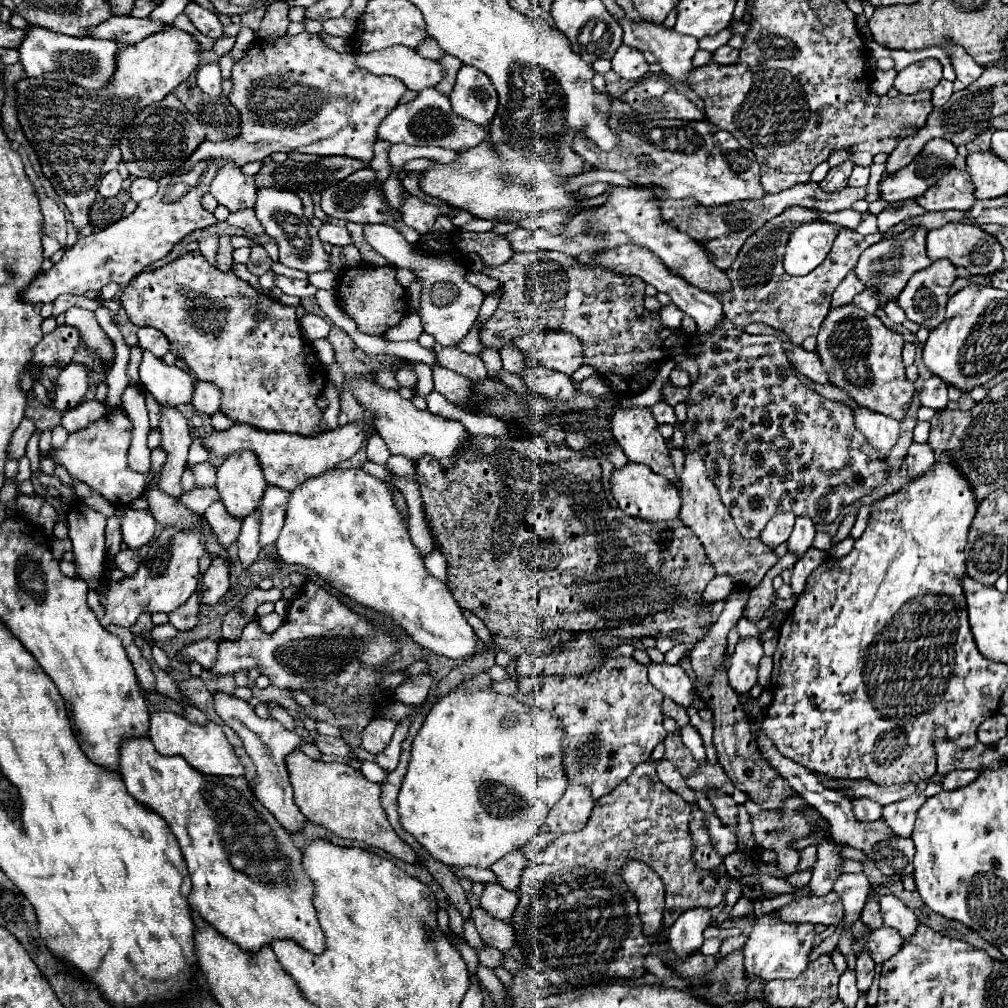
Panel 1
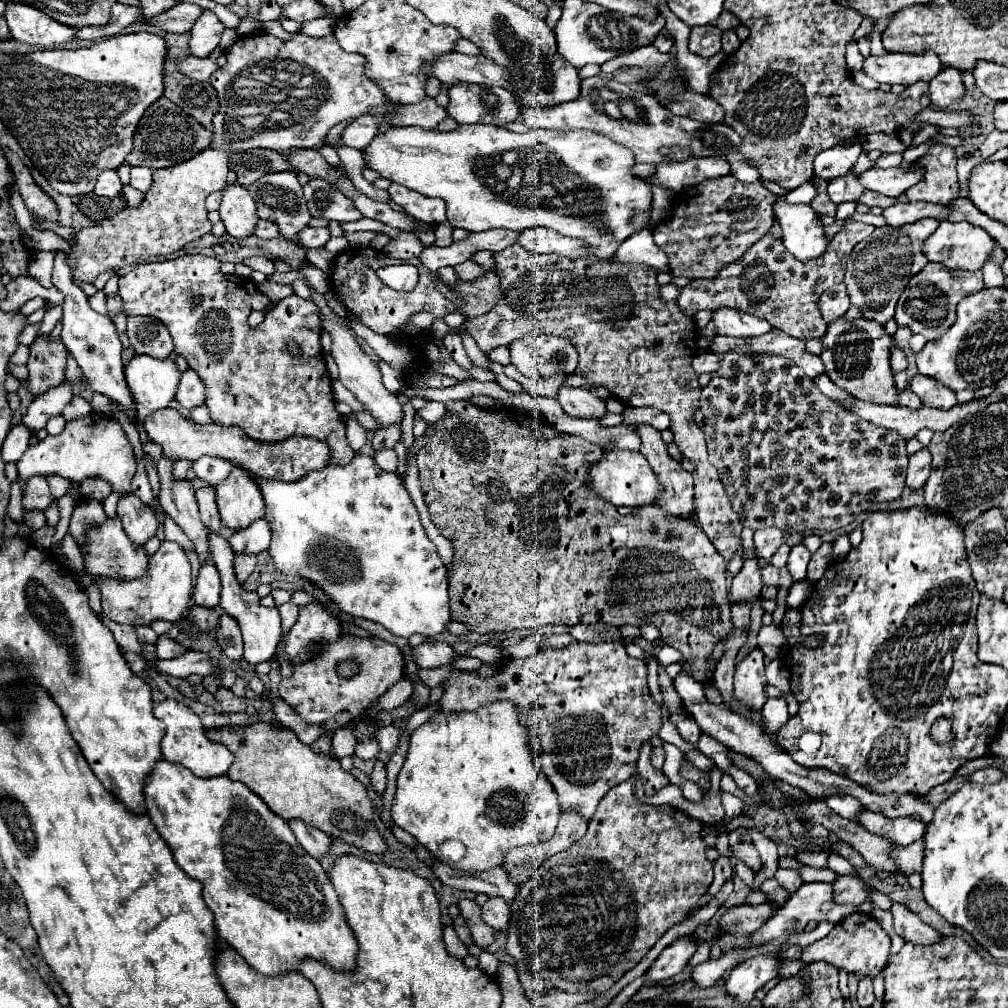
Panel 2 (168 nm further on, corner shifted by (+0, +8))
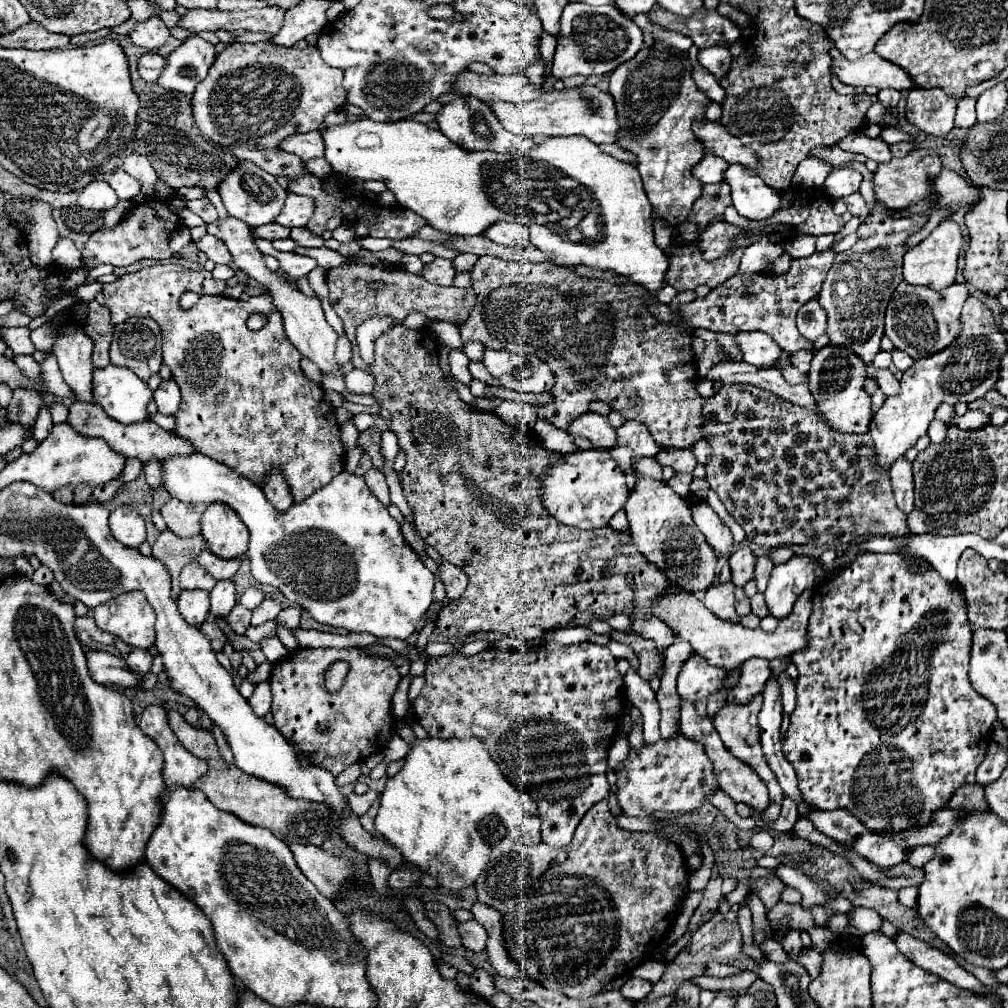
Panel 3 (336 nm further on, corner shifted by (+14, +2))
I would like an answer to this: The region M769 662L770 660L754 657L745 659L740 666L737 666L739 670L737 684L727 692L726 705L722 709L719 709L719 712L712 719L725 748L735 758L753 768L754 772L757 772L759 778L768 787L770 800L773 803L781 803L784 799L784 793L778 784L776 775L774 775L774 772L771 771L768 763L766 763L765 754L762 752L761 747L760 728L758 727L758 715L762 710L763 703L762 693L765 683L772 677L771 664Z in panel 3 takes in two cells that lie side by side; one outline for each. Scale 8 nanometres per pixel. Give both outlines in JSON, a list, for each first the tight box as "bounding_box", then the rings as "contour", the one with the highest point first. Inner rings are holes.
[{"bounding_box":[726,658,770,704],"contour":[[[748,658],[740,666],[739,679],[727,692],[726,703],[747,704],[754,696],[762,695],[765,683],[770,680],[770,660],[763,658]]]},{"bounding_box":[713,696,784,803],"contour":[[[754,696],[747,704],[732,704],[726,703],[726,705],[719,709],[719,712],[714,716],[713,722],[719,737],[722,740],[722,744],[729,750],[730,754],[733,754],[735,758],[741,760],[742,763],[753,768],[754,772],[757,772],[759,778],[765,782],[770,794],[770,800],[775,803],[781,803],[784,799],[784,793],[781,786],[778,784],[776,775],[769,768],[766,763],[765,754],[762,752],[761,747],[761,733],[758,727],[758,715],[762,710],[763,696]]]}]

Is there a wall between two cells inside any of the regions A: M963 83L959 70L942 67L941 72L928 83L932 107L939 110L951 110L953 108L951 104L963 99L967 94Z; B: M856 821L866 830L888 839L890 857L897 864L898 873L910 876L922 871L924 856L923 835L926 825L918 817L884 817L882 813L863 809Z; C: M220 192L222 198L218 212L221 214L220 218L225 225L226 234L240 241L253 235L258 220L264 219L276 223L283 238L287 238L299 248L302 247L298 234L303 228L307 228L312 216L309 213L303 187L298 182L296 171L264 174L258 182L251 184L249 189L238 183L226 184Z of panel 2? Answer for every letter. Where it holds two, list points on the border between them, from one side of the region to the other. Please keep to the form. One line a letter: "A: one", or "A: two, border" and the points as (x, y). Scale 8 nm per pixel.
A: one
B: two, border (921, 839), (907, 845), (888, 841)
C: two, border (248, 189), (255, 205), (256, 214), (260, 218)

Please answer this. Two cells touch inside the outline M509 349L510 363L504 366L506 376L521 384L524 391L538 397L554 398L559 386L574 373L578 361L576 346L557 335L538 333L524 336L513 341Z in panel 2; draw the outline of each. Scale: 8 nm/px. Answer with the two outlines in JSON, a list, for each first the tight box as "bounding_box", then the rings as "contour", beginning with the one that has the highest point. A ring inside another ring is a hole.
[{"bounding_box":[509,334,578,380],"contour":[[[531,334],[509,345],[510,363],[519,373],[538,380],[562,373],[574,373],[578,352],[567,338]]]},{"bounding_box":[504,363,572,398],"contour":[[[511,363],[504,366],[504,371],[508,378],[521,384],[524,391],[529,392],[529,394],[533,396],[549,398],[554,398],[554,396],[557,395],[559,386],[562,386],[564,380],[567,380],[567,378],[572,376],[572,373],[562,373],[534,380],[534,378],[519,373],[519,370],[516,370],[516,366],[511,365]]]}]

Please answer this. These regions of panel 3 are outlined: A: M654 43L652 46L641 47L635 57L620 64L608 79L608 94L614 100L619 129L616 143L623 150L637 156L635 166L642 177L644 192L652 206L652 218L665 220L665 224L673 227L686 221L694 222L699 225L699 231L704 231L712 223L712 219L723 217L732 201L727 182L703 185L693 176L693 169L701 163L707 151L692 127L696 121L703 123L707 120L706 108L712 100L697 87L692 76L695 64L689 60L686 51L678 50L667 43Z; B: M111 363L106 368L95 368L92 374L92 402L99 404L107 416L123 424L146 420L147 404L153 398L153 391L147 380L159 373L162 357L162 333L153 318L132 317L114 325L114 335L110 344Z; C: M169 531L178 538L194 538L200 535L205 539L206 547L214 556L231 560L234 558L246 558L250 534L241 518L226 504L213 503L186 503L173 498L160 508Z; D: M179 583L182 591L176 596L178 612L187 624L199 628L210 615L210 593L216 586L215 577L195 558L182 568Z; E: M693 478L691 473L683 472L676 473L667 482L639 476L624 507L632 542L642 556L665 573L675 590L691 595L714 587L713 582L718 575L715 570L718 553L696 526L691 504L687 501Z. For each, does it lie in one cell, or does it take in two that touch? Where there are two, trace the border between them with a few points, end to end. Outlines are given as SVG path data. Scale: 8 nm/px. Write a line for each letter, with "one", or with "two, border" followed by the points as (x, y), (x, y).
A: two, border (703, 185), (700, 195), (692, 203), (692, 208), (687, 216), (688, 220)
B: two, border (111, 363), (128, 367), (146, 382)
C: two, border (208, 505), (199, 520), (200, 534)
D: two, border (182, 590), (204, 589), (209, 593)
E: two, border (666, 482), (676, 492), (686, 500)

